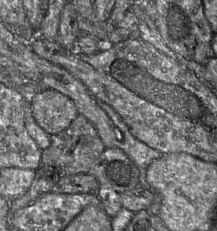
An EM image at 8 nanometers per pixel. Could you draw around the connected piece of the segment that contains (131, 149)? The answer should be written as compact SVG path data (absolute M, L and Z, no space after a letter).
M100 101L100 104L108 113L115 126L115 133L119 139L118 146L120 146L139 169L139 186L150 189L146 181L146 171L154 160L161 157L162 153L135 138L126 123L113 108L102 101Z

